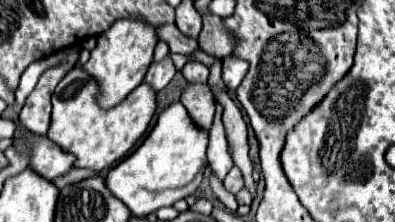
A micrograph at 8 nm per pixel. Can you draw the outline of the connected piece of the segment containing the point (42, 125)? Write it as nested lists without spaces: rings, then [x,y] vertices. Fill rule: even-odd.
[[[52,67],[48,71],[42,73],[42,77],[36,83],[36,89],[28,95],[22,111],[20,111],[20,123],[36,133],[36,135],[46,135],[48,127],[50,127],[50,95],[56,89],[56,85],[60,83],[60,79],[64,77],[64,71],[68,69],[60,69],[60,67]]]

